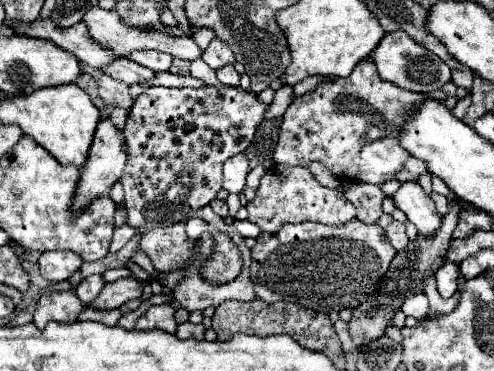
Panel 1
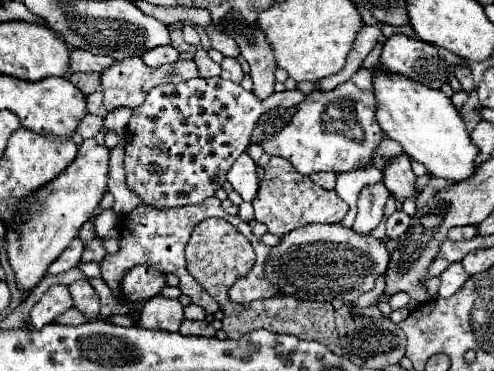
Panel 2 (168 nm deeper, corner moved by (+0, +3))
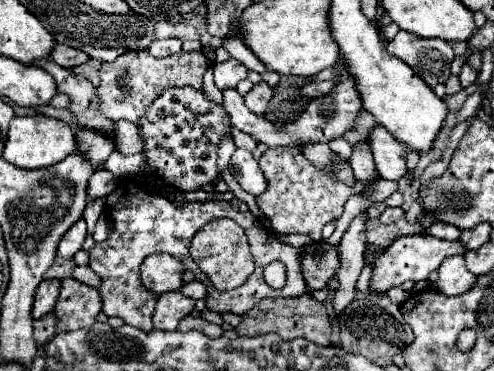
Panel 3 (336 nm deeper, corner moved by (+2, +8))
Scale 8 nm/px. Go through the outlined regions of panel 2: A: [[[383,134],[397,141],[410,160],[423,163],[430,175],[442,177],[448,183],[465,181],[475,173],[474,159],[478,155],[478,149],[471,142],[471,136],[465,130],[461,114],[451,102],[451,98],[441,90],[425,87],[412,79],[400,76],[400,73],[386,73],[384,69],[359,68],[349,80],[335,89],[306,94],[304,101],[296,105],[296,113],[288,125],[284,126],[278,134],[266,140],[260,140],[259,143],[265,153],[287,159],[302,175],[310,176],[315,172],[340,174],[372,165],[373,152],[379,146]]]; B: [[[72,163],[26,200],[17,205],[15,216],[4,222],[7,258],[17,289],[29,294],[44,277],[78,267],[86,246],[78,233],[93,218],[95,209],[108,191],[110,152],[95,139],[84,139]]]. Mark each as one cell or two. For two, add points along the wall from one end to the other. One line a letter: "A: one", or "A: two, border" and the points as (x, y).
A: two, border (372, 70), (371, 84), (375, 101), (374, 115), (378, 126), (384, 133)
B: two, border (77, 235), (49, 265), (46, 269), (48, 273)

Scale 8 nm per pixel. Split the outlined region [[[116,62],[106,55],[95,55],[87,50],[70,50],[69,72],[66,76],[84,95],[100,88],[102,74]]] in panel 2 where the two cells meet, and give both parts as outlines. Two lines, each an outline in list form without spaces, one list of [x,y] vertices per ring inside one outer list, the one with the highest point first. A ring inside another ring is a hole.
[[[70,50],[69,72],[101,73],[106,72],[116,62],[106,55],[95,55],[87,50]]]
[[[68,72],[66,78],[71,81],[75,87],[79,88],[84,95],[90,95],[100,88],[101,73],[72,73]]]

